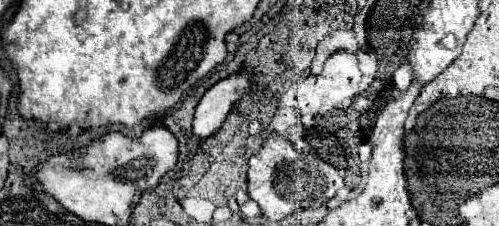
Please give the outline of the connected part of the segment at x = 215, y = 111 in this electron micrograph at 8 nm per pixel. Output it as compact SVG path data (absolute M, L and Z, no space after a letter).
M237 73L227 79L215 83L199 101L195 119L193 119L193 135L197 139L207 139L219 131L227 113L231 111L231 103L237 103L247 89L249 75Z

